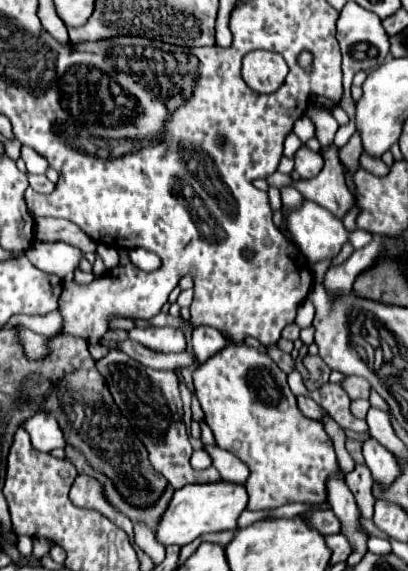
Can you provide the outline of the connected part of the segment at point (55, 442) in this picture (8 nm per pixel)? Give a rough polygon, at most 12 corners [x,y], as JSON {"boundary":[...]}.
{"boundary":[[50,414],[24,422],[40,452],[64,448],[64,434]]}

